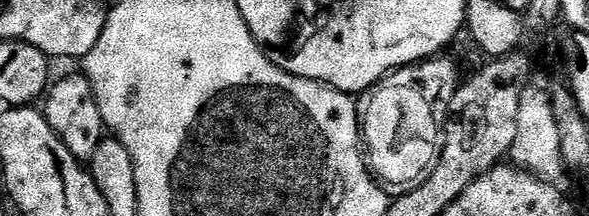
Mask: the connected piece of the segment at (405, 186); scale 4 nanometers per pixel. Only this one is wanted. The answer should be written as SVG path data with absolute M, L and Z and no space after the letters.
M439 54L420 64L400 68L357 97L360 140L368 167L387 189L395 188L395 193L411 192L416 190L416 186L428 182L428 178L432 178L432 170L436 170L436 162L440 162L447 108L460 85L458 68L448 57Z

